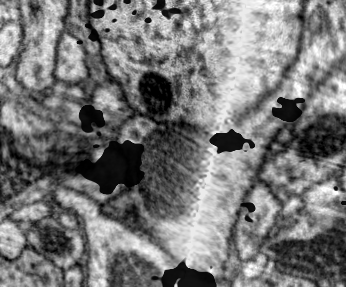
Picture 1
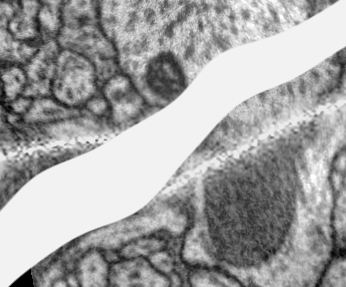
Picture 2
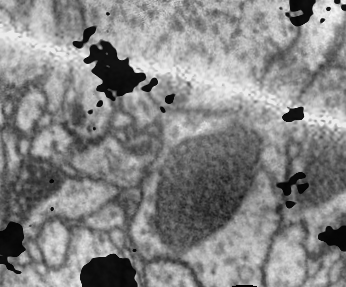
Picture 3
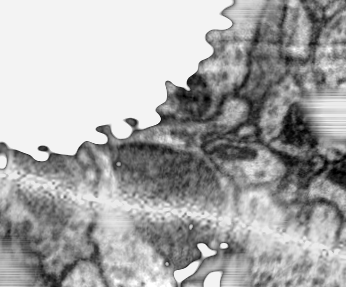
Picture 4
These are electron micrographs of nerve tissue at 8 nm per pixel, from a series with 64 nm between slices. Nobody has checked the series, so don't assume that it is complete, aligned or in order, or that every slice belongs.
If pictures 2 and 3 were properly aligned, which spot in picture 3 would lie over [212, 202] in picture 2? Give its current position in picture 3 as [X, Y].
[166, 183]

